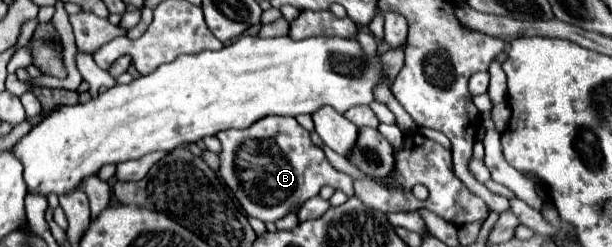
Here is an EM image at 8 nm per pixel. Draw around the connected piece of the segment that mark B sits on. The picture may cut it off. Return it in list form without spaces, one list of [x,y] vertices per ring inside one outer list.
[[[262,117],[246,129],[230,129],[218,133],[222,143],[220,151],[220,177],[240,201],[250,217],[264,223],[276,223],[288,213],[296,213],[304,201],[316,197],[324,185],[354,195],[352,177],[336,171],[324,151],[316,147],[310,133],[294,117]]]

